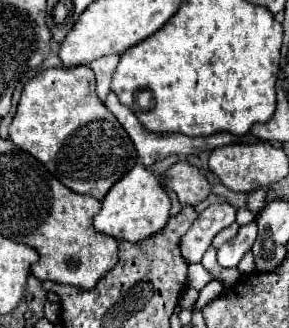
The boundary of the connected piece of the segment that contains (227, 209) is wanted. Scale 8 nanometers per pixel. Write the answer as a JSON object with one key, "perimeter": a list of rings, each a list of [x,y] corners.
{"perimeter":[[[217,203],[199,213],[197,223],[181,239],[181,253],[187,263],[199,263],[203,253],[209,249],[213,235],[229,227],[235,221],[235,207],[229,203]]]}

